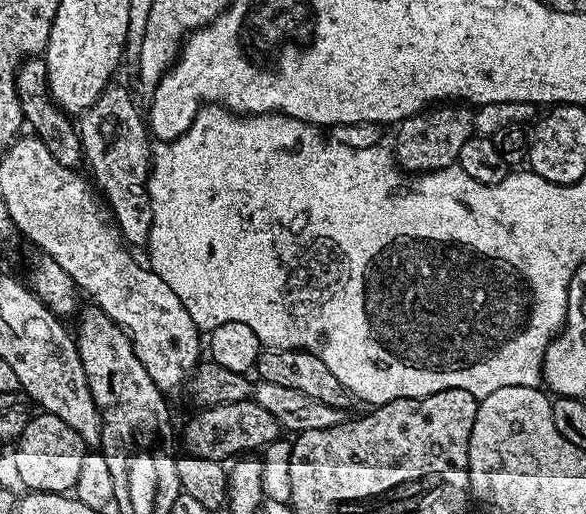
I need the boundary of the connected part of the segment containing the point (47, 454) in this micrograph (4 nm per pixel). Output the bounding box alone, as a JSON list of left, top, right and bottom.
[16,413,86,493]

